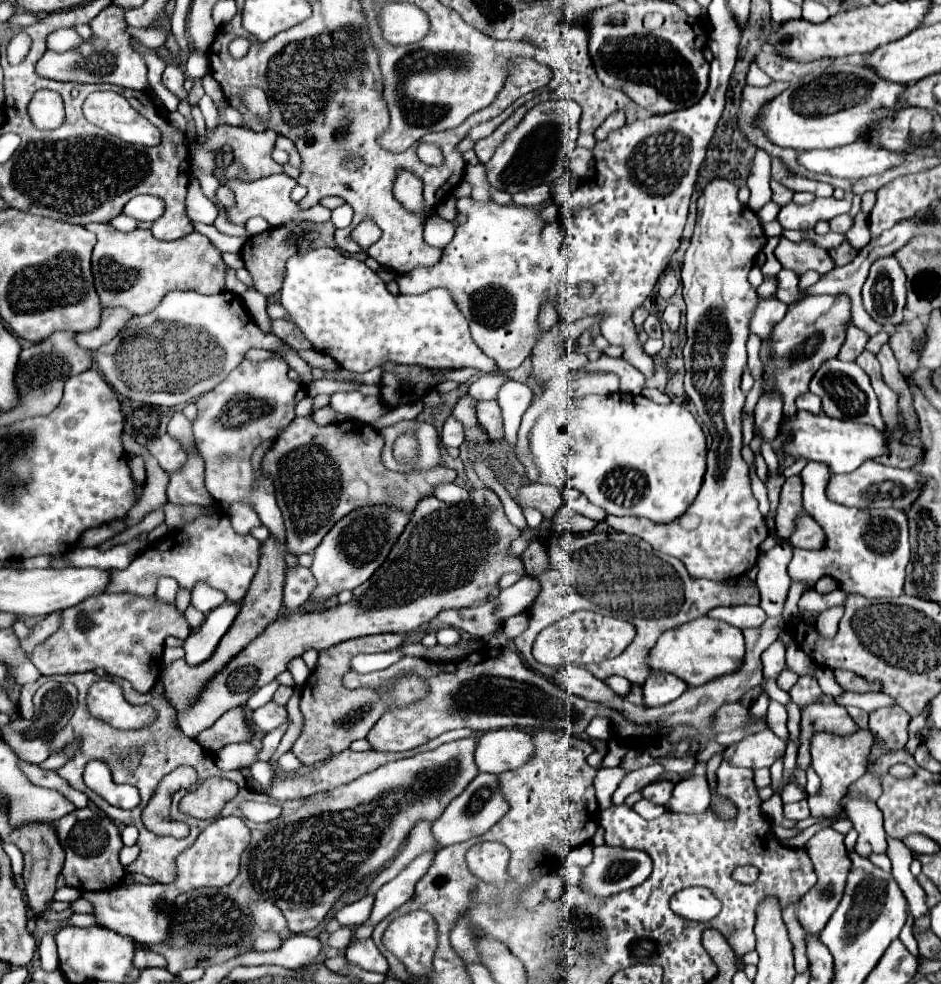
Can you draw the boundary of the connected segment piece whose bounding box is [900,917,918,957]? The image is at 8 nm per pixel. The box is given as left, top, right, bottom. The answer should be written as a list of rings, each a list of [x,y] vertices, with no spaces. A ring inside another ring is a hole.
[[[910,917],[908,923],[906,923],[906,927],[904,927],[902,933],[900,933],[900,941],[908,947],[908,951],[910,951],[912,955],[918,957],[918,945],[916,945],[916,939],[914,939],[914,935],[912,935],[912,923],[914,923],[914,919]]]

